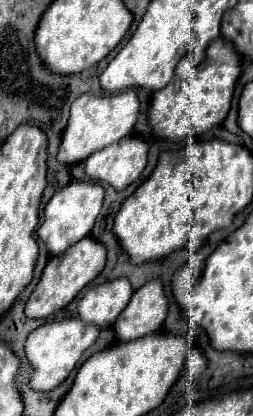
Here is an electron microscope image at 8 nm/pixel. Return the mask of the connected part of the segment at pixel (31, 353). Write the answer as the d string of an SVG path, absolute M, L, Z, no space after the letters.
M69 317L63 321L47 321L45 325L31 331L25 341L25 355L31 365L27 385L33 391L53 391L55 387L59 387L67 379L67 375L75 369L81 355L95 343L97 335L99 329L95 325L83 323L79 317Z

